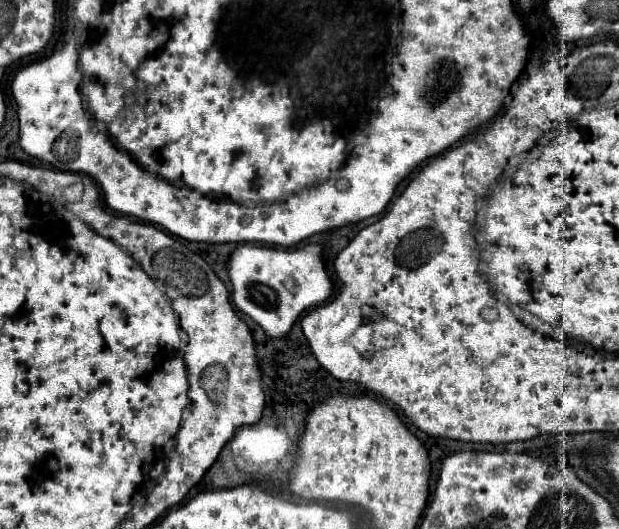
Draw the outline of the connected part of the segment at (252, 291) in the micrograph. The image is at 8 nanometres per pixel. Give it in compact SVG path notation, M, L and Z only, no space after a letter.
M239 244L231 252L227 262L227 274L233 284L231 300L243 314L247 314L253 322L257 322L269 338L285 338L291 332L295 320L305 310L323 304L333 292L333 280L323 264L321 252L323 248L319 244L307 244L295 250L277 250L277 248L265 248L265 246L253 246L253 244Z

